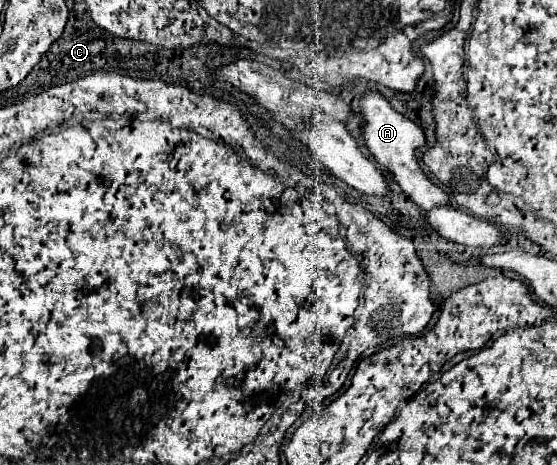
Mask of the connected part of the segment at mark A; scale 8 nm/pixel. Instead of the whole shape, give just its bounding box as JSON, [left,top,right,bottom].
[361,92,447,210]

